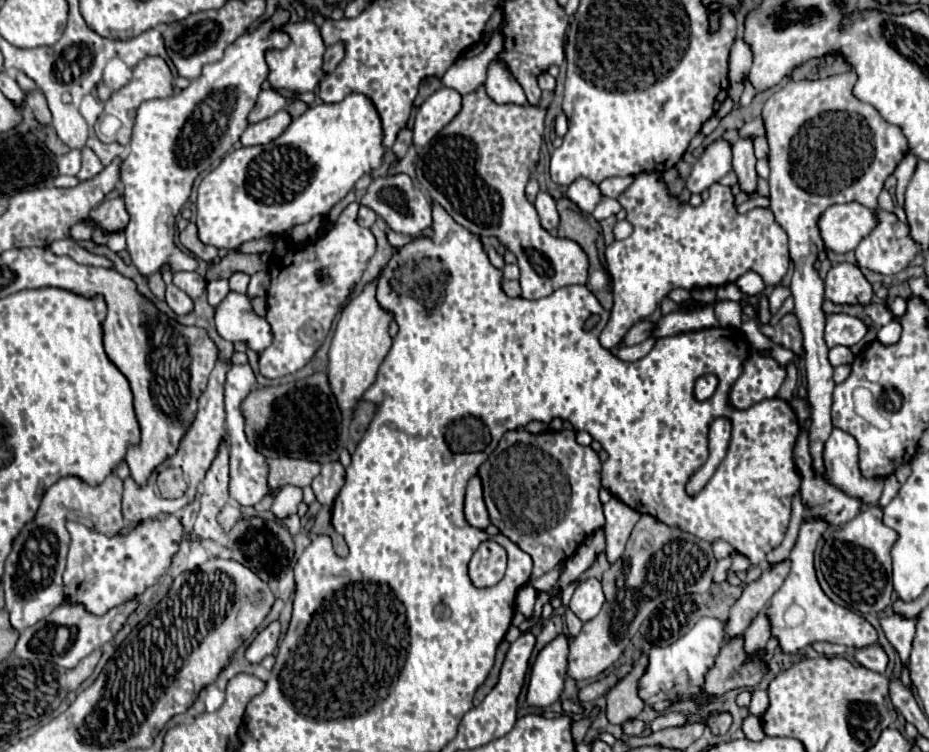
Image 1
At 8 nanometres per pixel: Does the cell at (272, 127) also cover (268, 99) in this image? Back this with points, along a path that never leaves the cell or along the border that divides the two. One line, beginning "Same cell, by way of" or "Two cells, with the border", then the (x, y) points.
Two cells, with the border (250, 125), (258, 124), (259, 122), (261, 122), (261, 120), (266, 120), (267, 118), (274, 116), (277, 112), (279, 112), (279, 110), (286, 109)

